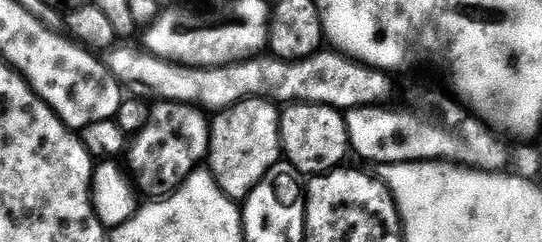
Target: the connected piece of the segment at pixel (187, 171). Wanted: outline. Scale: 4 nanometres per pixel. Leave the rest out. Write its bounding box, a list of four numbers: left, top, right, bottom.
[129,100,210,200]

